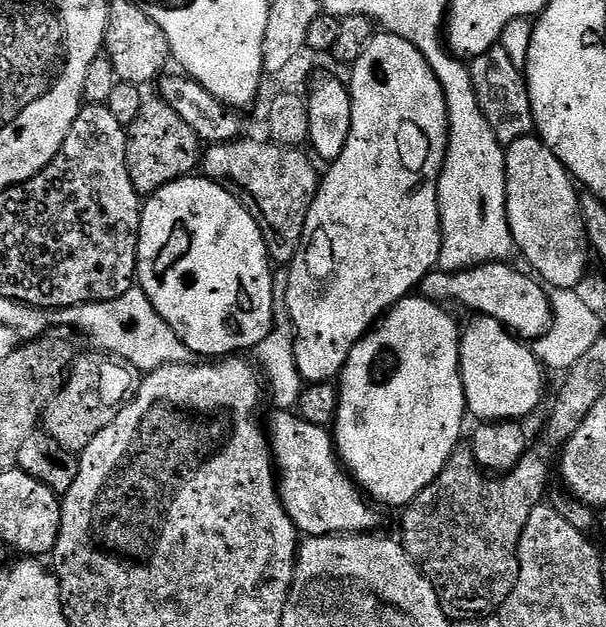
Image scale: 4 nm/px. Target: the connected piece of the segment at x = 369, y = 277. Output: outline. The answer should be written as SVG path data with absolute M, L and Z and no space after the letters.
M390 33L376 34L374 39L365 45L359 60L350 68L349 90L351 92L351 132L349 141L341 157L330 164L331 167L322 176L319 192L311 206L311 212L305 225L303 246L292 263L289 264L291 276L287 279L287 304L285 310L291 317L291 324L295 326L295 356L297 369L301 373L304 384L312 385L330 383L338 380L343 367L347 363L351 350L360 343L364 335L368 334L386 316L395 304L408 298L420 286L427 274L436 270L441 245L443 244L443 230L439 216L439 178L443 172L443 162L447 156L447 134L449 133L449 113L443 86L433 73L429 61L409 41Z

